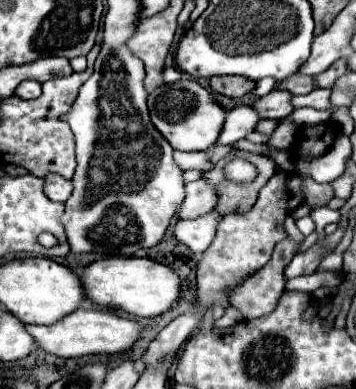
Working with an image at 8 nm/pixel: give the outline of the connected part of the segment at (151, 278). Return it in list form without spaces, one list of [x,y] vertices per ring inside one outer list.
[[[113,256],[105,260],[97,260],[85,268],[83,274],[85,294],[93,304],[123,310],[127,314],[153,318],[167,312],[177,304],[181,296],[181,278],[179,274],[161,262],[151,258],[133,258],[133,256]]]

